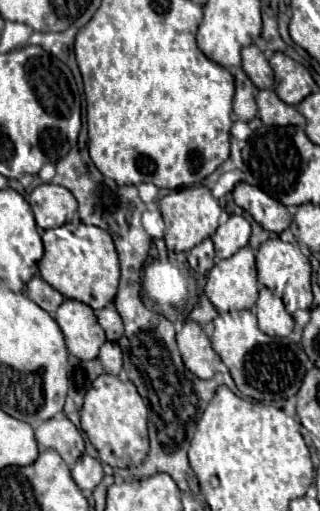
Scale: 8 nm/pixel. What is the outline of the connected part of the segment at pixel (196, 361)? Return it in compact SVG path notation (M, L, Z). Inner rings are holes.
M186 320L180 332L176 334L178 350L182 354L184 366L192 370L202 380L208 380L216 374L216 366L220 364L220 356L214 352L210 338L202 330L202 326L194 320Z

